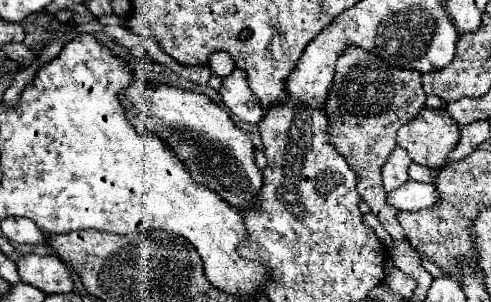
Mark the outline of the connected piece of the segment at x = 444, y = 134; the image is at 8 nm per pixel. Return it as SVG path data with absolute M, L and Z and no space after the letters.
M423 107L413 121L409 121L407 125L403 125L397 131L397 145L403 147L403 149L407 149L409 157L415 163L421 163L421 165L425 165L429 169L443 167L447 163L447 155L457 145L457 141L459 141L459 127L449 117L449 113L445 113L445 109Z

